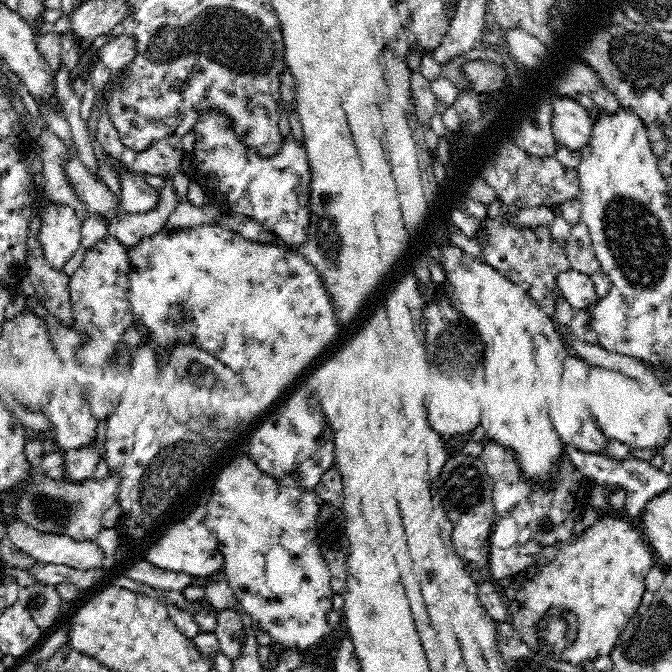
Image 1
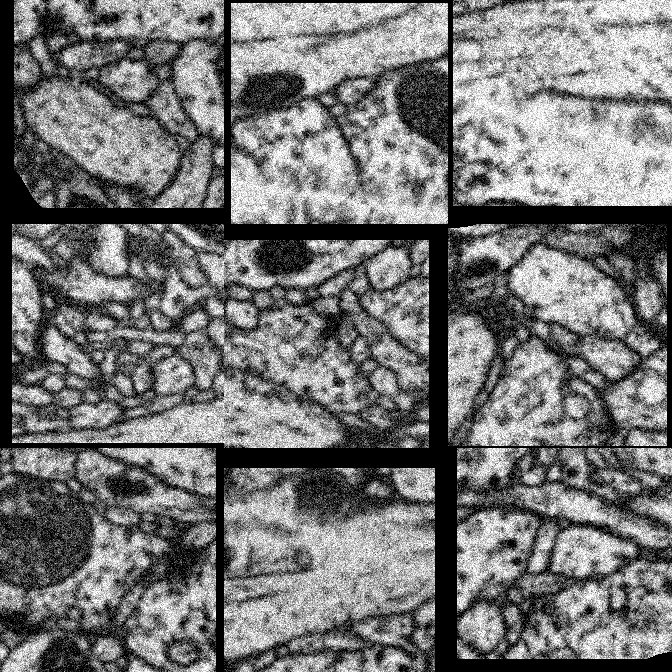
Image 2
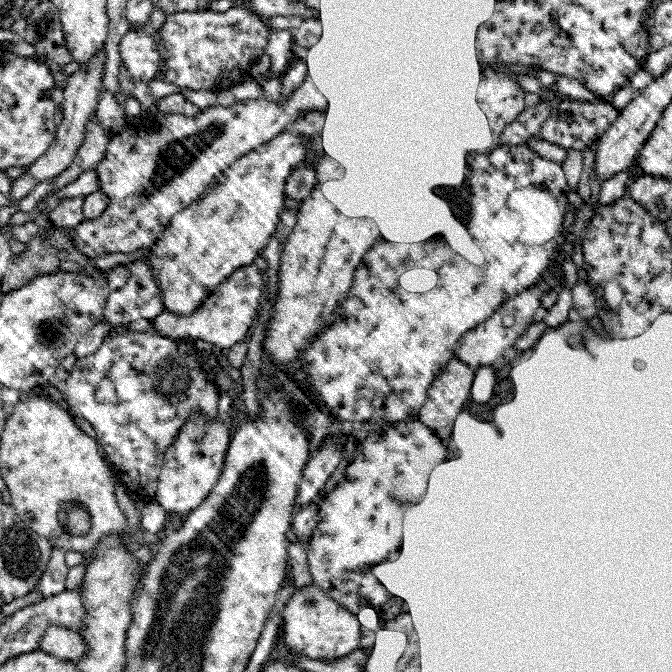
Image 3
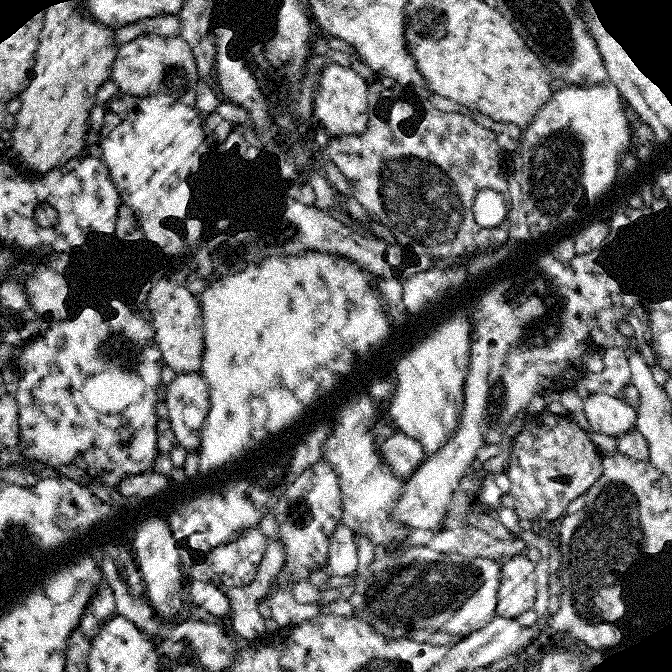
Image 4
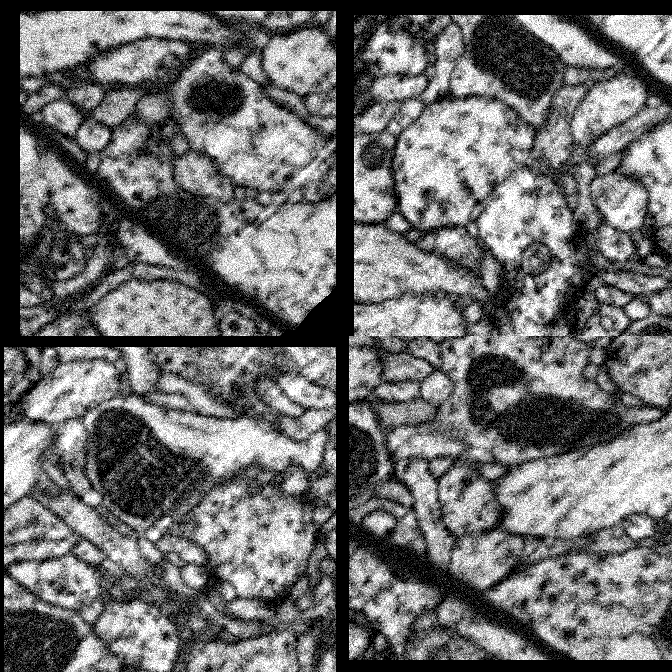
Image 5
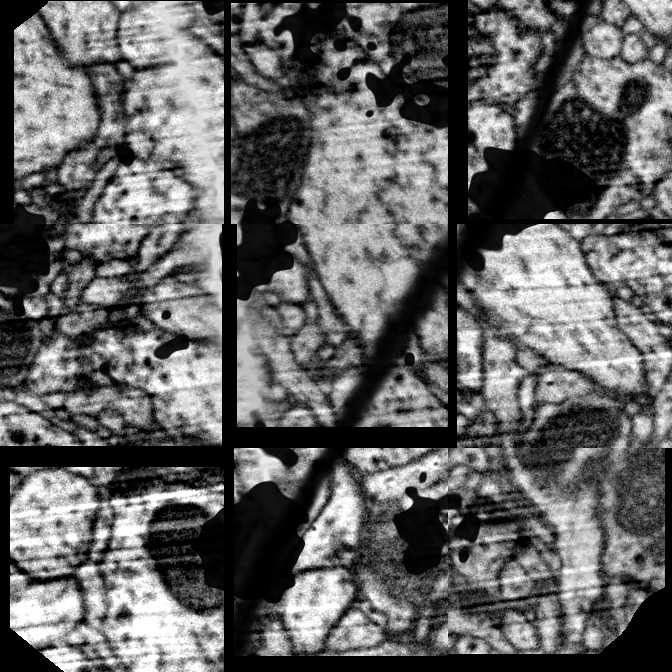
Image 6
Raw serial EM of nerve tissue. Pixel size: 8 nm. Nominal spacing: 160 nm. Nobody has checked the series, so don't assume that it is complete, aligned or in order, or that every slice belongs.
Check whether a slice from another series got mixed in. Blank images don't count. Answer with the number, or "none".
none

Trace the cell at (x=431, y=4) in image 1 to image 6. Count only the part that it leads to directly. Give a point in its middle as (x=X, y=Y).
(x=641, y=331)

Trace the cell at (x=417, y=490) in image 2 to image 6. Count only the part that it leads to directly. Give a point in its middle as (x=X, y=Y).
(x=491, y=130)

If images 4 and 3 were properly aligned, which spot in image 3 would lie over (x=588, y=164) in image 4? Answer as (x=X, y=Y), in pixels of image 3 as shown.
(x=16, y=317)

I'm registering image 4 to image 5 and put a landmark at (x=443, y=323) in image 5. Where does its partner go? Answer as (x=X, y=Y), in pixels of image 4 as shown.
(x=7, y=105)

